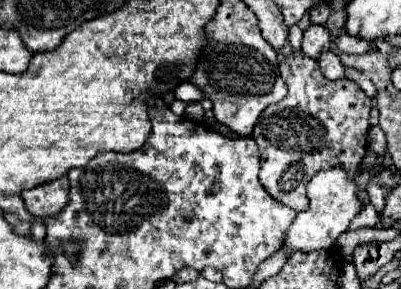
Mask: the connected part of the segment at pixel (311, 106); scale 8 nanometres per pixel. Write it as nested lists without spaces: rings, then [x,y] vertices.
[[[294,52],[280,62],[280,76],[288,86],[282,102],[272,104],[260,114],[252,138],[260,148],[260,182],[266,192],[300,212],[308,208],[306,184],[310,178],[334,166],[354,174],[366,154],[368,118],[374,100],[348,78],[328,80],[320,74],[316,60]]]

